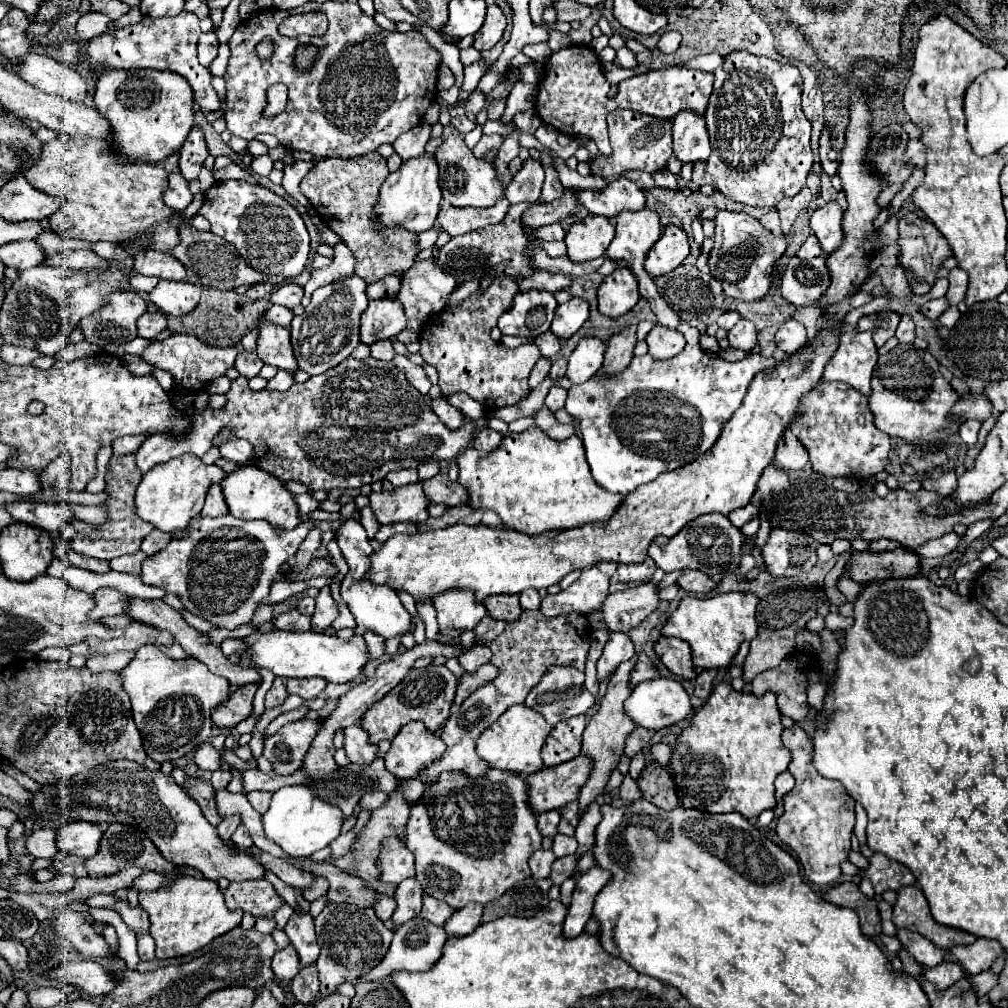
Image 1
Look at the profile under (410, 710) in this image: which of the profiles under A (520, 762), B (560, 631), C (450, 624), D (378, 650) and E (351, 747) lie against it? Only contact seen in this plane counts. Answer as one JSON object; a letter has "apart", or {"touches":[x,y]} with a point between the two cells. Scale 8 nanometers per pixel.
{"A":"apart","B":{"touches":[447,717]},"C":"apart","D":"apart","E":{"touches":[367,733]}}

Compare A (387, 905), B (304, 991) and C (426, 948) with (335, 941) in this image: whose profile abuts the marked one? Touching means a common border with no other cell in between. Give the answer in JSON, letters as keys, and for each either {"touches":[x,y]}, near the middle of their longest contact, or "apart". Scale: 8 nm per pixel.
{"A":{"touches":[378,917]},"B":{"touches":[318,979]},"C":{"touches":[382,958]}}

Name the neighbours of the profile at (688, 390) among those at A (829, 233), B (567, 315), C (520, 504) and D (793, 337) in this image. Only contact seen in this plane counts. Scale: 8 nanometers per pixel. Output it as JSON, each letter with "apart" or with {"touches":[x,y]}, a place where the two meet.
{"A":"apart","B":"apart","C":{"touches":[592,474]},"D":{"touches":[784,353]}}

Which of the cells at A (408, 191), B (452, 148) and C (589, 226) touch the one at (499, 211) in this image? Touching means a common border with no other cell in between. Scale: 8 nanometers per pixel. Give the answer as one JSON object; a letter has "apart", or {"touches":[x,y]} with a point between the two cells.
{"A":{"touches":[437,216]},"B":{"touches":[474,206]},"C":"apart"}

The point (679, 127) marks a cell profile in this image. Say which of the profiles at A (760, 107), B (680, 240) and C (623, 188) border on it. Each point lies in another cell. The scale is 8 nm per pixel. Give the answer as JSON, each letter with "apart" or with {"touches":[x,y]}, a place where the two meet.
{"A":{"touches":[709,142]},"B":"apart","C":"apart"}

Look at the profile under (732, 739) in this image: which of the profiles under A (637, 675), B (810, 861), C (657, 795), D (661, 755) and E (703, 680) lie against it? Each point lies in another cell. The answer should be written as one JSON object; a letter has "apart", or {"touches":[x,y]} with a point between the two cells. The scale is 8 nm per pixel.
{"A":"apart","B":{"touches":[786,747]},"C":{"touches":[673,784]},"D":{"touches":[670,755]},"E":{"touches":[710,693]}}

